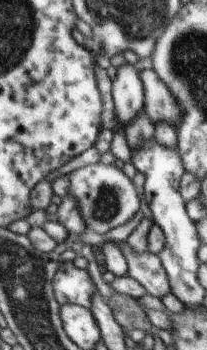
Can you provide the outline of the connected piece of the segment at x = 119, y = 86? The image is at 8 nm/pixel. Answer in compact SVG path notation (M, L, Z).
M133 60L127 65L117 68L117 76L112 81L112 96L115 106L115 117L119 126L125 126L131 123L144 109L144 87L143 82L138 73L133 67Z

